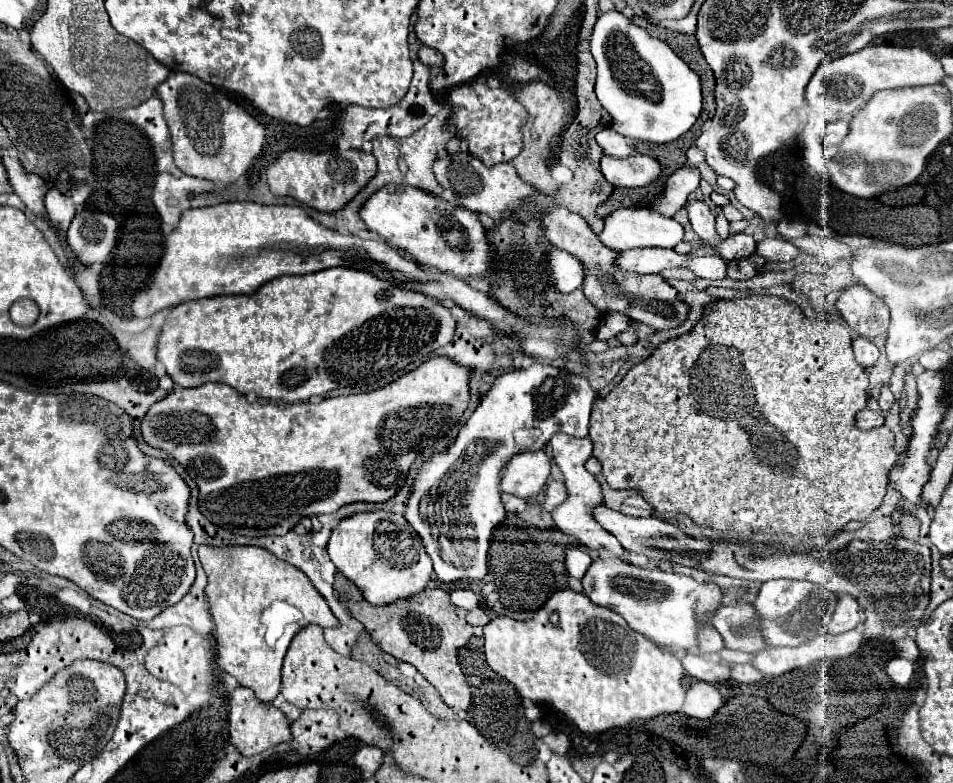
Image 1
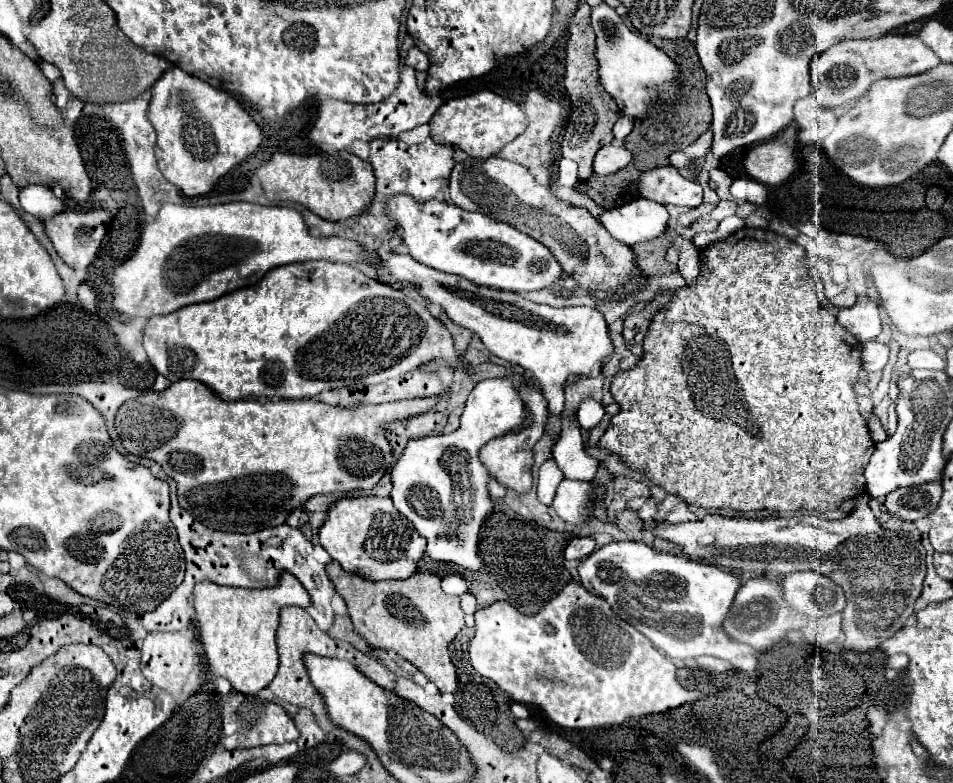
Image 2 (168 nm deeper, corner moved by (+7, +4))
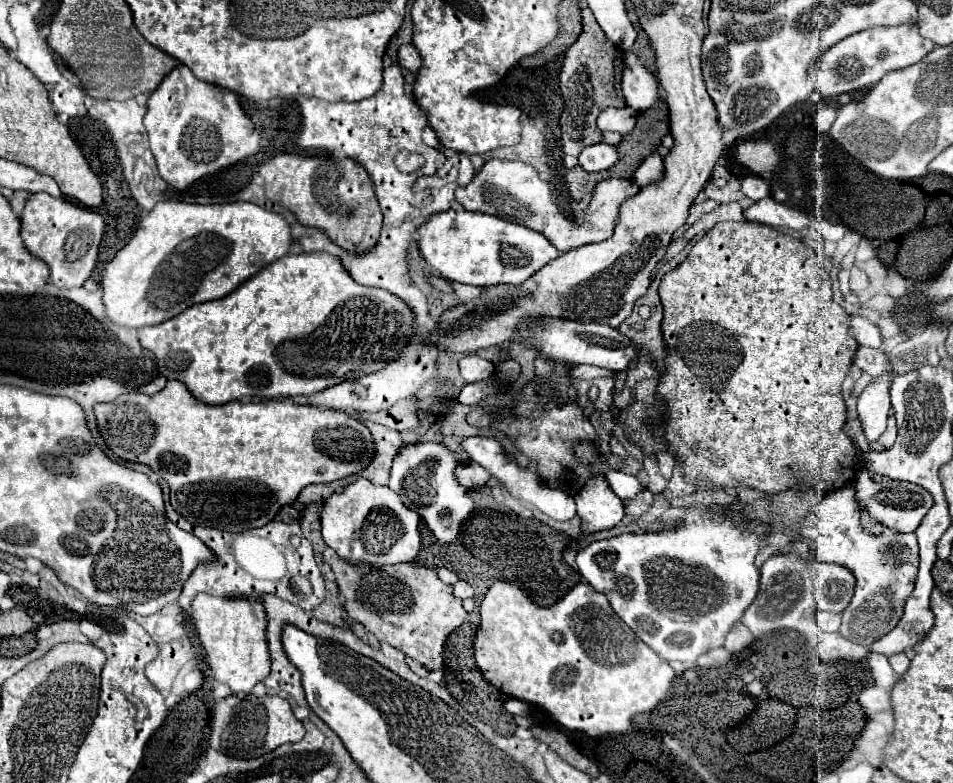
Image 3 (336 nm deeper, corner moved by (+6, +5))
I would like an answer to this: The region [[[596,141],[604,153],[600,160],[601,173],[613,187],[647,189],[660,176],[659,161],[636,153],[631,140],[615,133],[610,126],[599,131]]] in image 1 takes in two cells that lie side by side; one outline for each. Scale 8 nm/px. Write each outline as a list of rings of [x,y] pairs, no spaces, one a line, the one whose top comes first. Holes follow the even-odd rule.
[[[603,127],[596,135],[596,141],[601,146],[604,155],[625,158],[636,153],[631,140],[615,133],[611,127]]]
[[[634,153],[621,158],[603,155],[600,168],[607,183],[613,187],[636,188],[651,186],[661,174],[659,161],[652,156]]]

